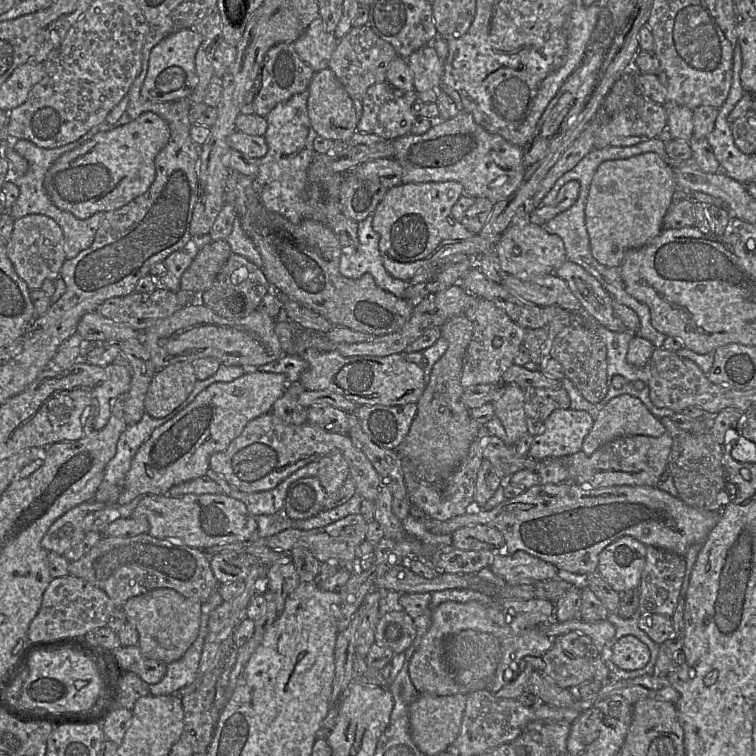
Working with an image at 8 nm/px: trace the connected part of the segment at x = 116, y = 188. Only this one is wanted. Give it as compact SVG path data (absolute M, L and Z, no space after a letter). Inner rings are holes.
M154 112L143 113L125 125L97 133L79 147L59 157L45 175L46 192L55 206L70 212L78 219L87 219L98 212L117 210L150 187L156 175L155 157L169 139L170 129L166 121Z

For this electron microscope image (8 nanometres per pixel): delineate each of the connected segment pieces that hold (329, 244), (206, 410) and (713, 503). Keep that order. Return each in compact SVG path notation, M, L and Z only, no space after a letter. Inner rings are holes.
M231 171L225 186L224 204L230 204L235 208L243 230L261 255L262 271L272 288L323 316L333 326L342 326L374 336L383 336L401 330L410 319L414 304L382 290L369 274L359 279L344 277L339 271L342 248L333 230L311 219L303 219L300 223L293 224L282 215L268 211L253 188L253 180L254 177Z
M254 370L244 373L233 381L215 382L208 386L186 408L156 428L149 439L141 445L125 476L117 504L126 505L138 496L164 495L172 486L206 475L210 457L226 450L229 444L241 434L247 423L271 412L273 404L285 392L288 384L283 374Z
M668 416L660 421L672 438L667 472L674 481L678 498L701 510L721 511L738 493L736 486L726 479L723 446L716 443L711 434L692 434L679 429Z

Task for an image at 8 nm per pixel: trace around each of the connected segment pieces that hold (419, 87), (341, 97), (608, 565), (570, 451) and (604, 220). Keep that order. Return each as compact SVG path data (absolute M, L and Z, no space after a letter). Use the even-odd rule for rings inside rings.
M427 45L415 51L406 60L418 99L424 103L436 103L438 86L442 82L443 62L433 46Z
M329 68L314 73L312 77L308 87L308 115L313 129L326 139L349 141L358 131L353 100Z
M631 536L608 545L598 557L599 574L619 594L639 587L647 546Z
M559 409L546 419L540 433L534 437L529 456L534 460L567 457L582 451L582 445L594 425L591 415L584 410Z
M654 152L601 163L591 181L585 208L593 257L604 266L619 268L627 250L647 245L664 229L663 218L676 191L673 167Z

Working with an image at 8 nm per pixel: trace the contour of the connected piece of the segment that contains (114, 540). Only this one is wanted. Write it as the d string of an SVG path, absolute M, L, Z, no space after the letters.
M148 533L131 537L102 536L82 558L70 562L69 574L103 590L115 608L122 608L130 598L157 588L170 588L204 603L221 585L213 575L205 551L177 541L160 540Z

